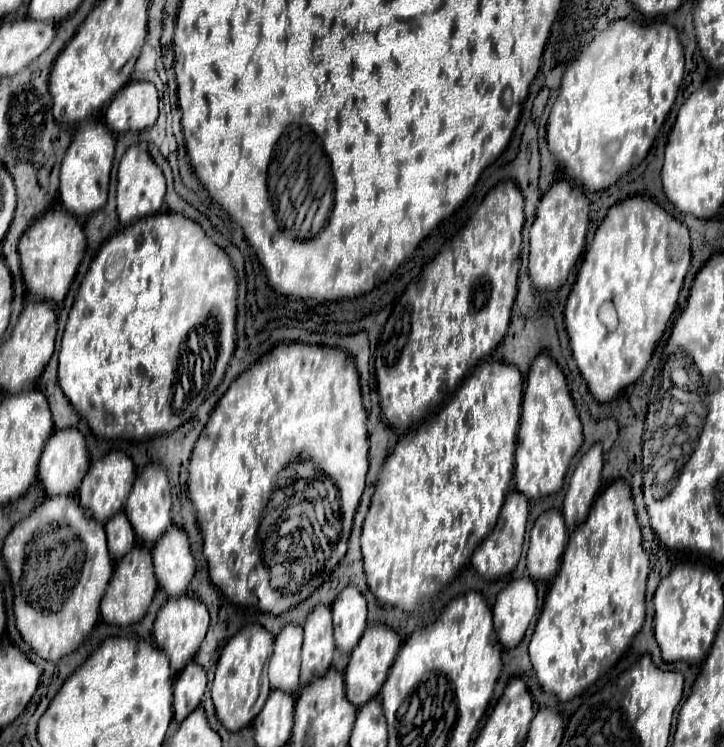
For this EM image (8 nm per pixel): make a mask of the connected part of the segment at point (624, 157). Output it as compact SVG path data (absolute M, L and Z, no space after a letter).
M617 19L613 21L605 31L597 33L595 39L589 43L589 47L579 55L579 59L575 59L567 71L563 73L561 79L561 87L559 87L559 95L551 107L549 113L549 123L547 123L547 143L549 143L549 151L555 155L555 159L565 167L565 173L575 179L577 183L583 183L589 191L597 191L597 189L605 189L611 185L611 181L615 181L619 177L617 171L617 163L639 163L643 161L643 157L649 153L653 139L657 137L675 97L677 97L677 89L681 85L683 79L683 71L685 71L685 59L683 59L683 47L679 43L678 33L675 28L668 24L653 24L649 26L637 25L633 21L627 19Z

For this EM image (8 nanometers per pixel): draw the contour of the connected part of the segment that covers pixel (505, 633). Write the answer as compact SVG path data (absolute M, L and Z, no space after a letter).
M529 577L515 579L497 595L493 605L493 623L505 649L515 647L523 639L535 609L535 583Z

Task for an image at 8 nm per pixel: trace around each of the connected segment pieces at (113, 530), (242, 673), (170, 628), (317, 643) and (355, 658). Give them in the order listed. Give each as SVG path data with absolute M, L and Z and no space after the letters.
M119 511L117 515L113 515L113 519L109 519L109 523L105 523L105 533L109 543L109 553L113 555L115 561L121 559L121 555L129 553L129 549L135 543L135 531L125 511Z
M259 623L245 625L225 643L217 663L211 695L217 709L217 717L223 725L229 727L229 731L239 731L241 727L251 725L253 717L261 711L261 703L257 705L261 691L261 673L267 657L273 653L273 643L275 637Z
M181 595L181 597L169 597L165 601L165 605L159 609L157 619L155 619L155 627L153 627L153 637L155 637L155 645L165 651L171 659L171 669L177 673L181 671L181 667L185 667L185 663L189 663L189 659L195 657L205 633L209 627L209 611L203 605L203 601L195 595Z
M317 605L305 619L303 625L303 663L301 663L301 685L309 683L313 675L321 675L333 661L335 643L333 643L333 623L331 607Z
M375 623L375 625L369 625L365 629L365 633L359 639L357 647L353 649L349 665L345 669L345 691L347 691L347 699L353 705L361 707L361 703L369 701L373 695L379 693L379 689L381 689L381 685L387 677L387 671L389 671L389 667L393 665L393 661L397 657L399 645L401 645L399 635L387 623Z

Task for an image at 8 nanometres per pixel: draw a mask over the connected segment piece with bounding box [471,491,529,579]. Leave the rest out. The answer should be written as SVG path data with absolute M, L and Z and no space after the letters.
M511 491L505 497L503 509L499 513L495 529L491 531L491 537L487 535L487 539L475 549L475 553L471 557L471 565L475 567L475 571L479 575L483 575L485 579L497 579L497 577L507 575L509 571L513 571L513 567L517 565L519 555L521 555L527 517L529 517L529 499L525 495L521 495L521 493L517 493L517 491Z

